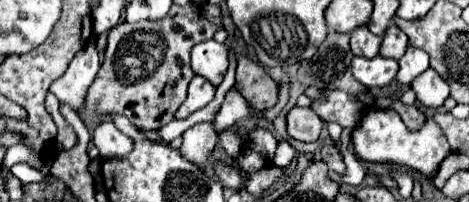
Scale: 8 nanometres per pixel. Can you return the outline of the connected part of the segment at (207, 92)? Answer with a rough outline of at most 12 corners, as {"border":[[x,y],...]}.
{"border":[[196,75],[188,85],[188,97],[176,111],[186,119],[196,109],[208,105],[214,87]]}

